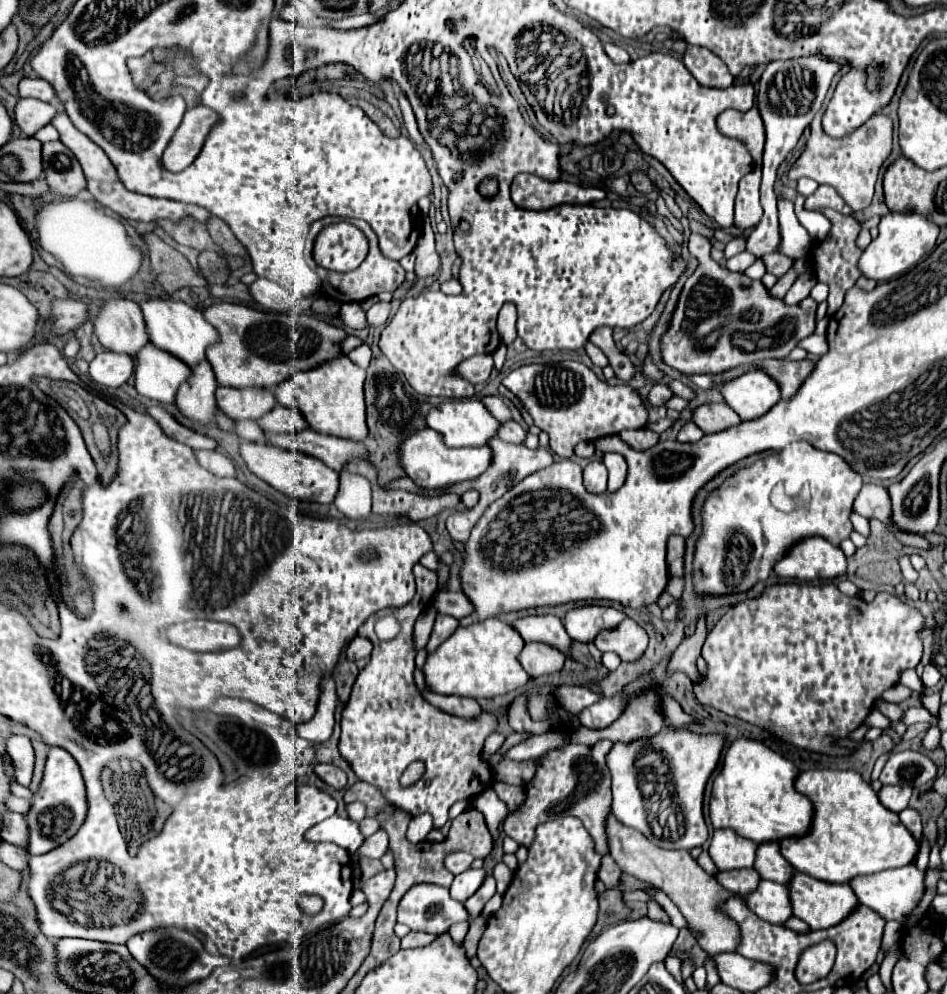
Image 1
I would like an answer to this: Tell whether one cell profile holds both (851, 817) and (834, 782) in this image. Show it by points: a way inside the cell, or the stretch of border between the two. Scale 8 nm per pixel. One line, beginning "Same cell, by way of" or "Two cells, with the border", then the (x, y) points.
Same cell, by way of (848, 814)

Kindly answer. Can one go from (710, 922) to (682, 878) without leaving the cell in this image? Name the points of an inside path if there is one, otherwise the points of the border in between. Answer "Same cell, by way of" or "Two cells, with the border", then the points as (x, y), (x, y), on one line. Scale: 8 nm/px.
Same cell, by way of (692, 899)

